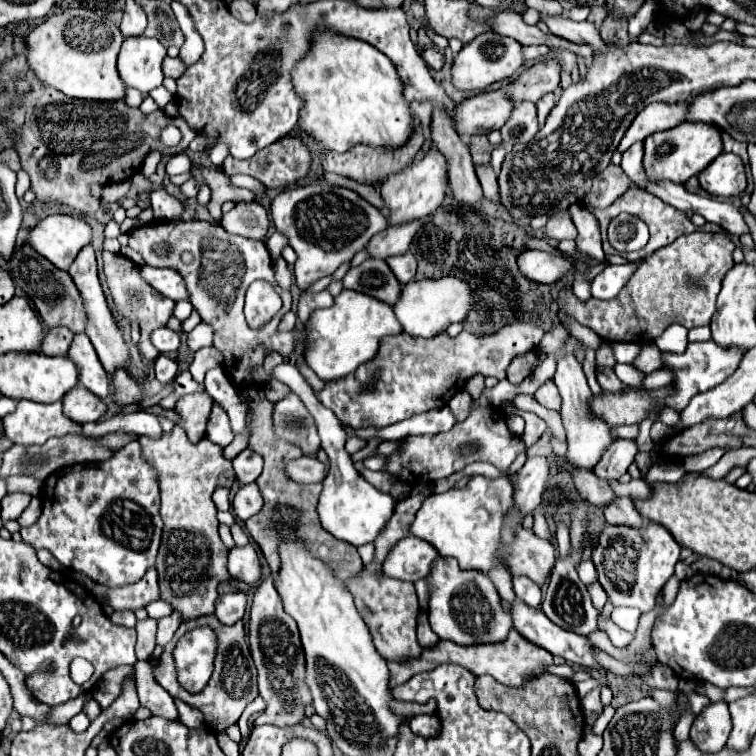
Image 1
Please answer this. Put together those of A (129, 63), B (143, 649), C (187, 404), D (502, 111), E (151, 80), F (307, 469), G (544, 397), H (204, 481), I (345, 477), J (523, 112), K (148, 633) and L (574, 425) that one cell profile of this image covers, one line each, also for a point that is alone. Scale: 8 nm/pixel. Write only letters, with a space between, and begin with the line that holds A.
A E
B K
C
D
F
G
H
I
J
L

